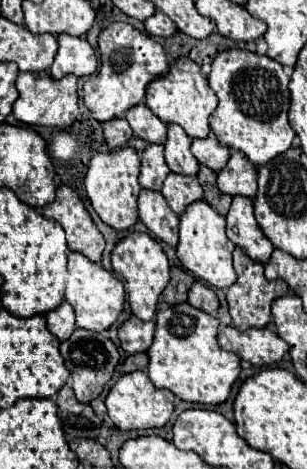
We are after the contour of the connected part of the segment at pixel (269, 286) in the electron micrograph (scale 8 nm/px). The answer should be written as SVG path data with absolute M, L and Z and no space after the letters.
M240 248L234 250L234 270L238 274L236 284L232 284L226 292L228 298L228 308L232 316L232 324L238 330L248 330L248 328L262 328L270 322L270 306L276 298L288 294L288 286L280 280L268 282L264 276L264 266L260 262L250 260Z

